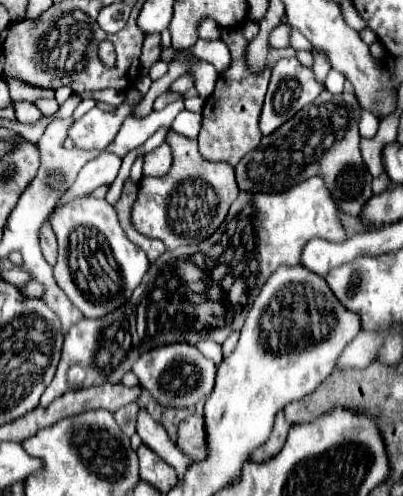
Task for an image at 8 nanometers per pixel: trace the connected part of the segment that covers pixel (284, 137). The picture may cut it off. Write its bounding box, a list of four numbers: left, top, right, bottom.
[234,90,372,216]

